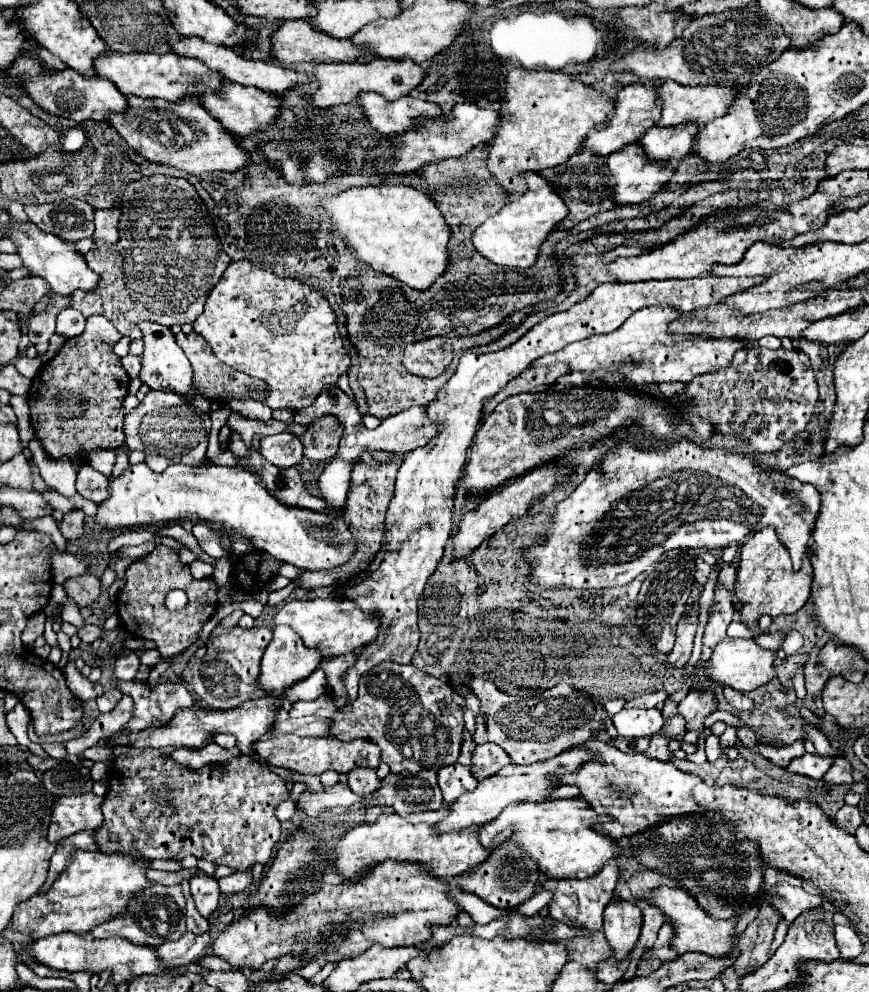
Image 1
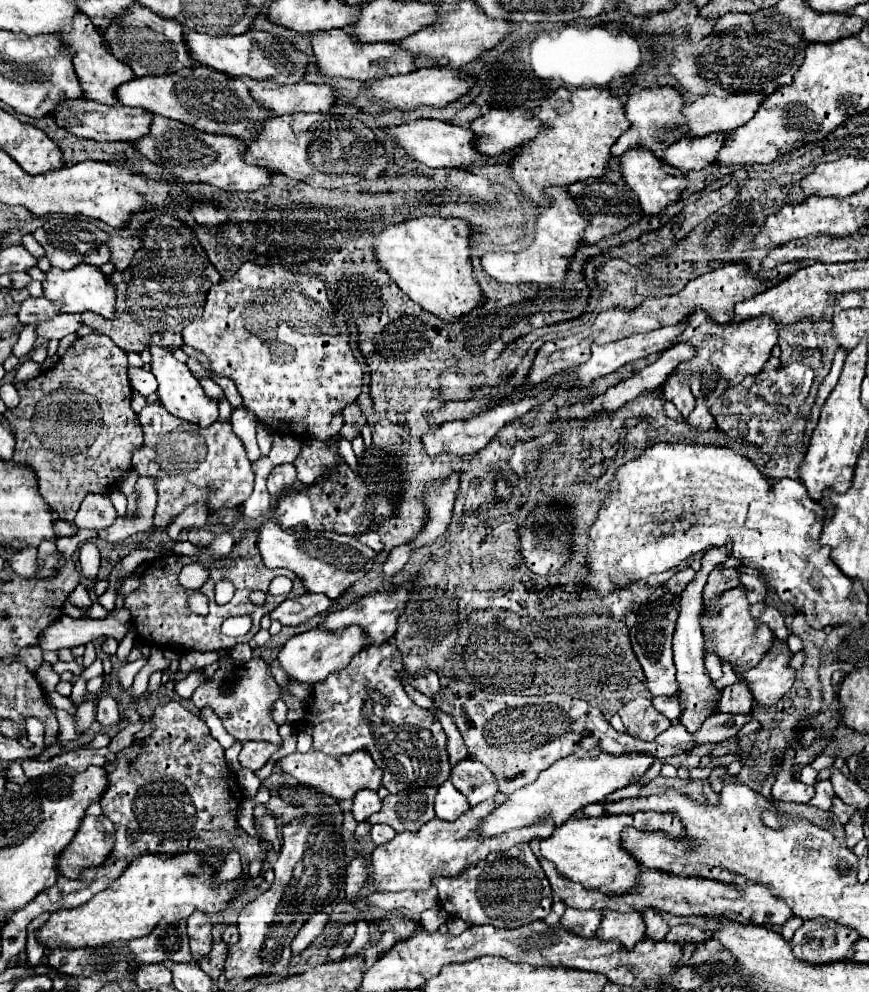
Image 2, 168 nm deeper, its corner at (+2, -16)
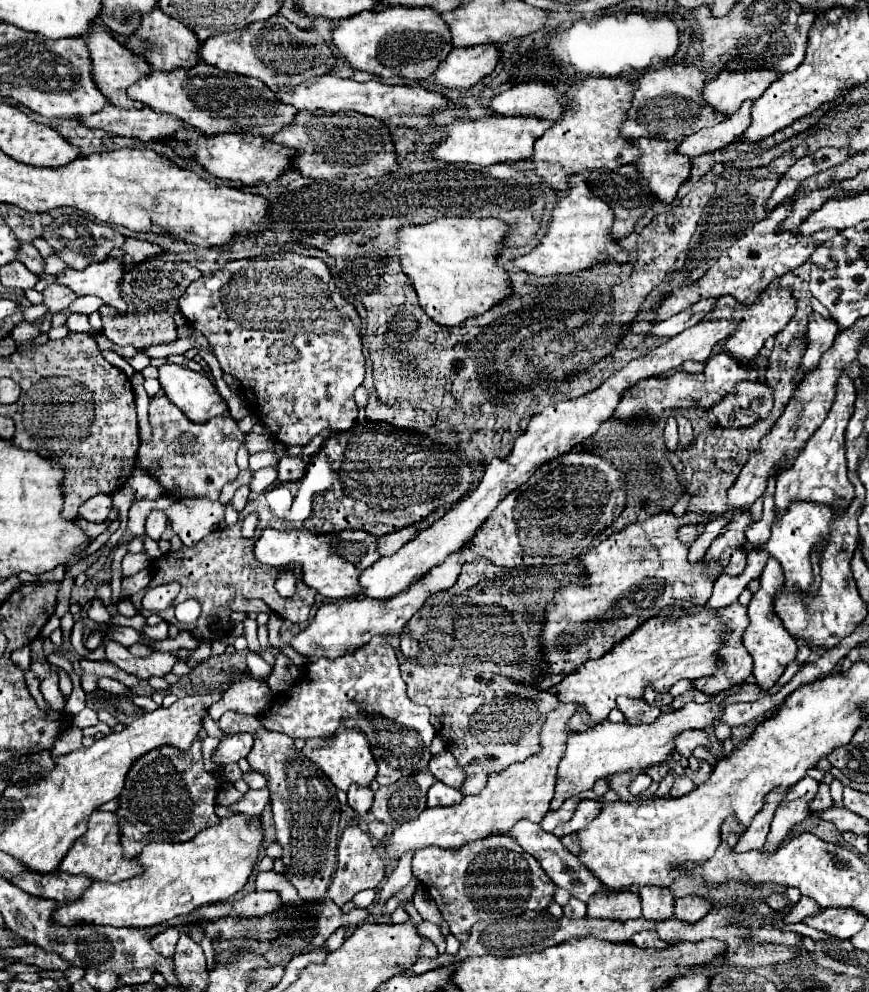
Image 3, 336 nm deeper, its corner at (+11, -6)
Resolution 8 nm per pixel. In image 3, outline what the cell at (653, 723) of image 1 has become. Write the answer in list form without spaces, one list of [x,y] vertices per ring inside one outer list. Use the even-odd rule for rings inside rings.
[[[683,730],[675,734],[673,744],[681,756],[689,758],[697,746],[707,746],[707,736],[701,730]]]

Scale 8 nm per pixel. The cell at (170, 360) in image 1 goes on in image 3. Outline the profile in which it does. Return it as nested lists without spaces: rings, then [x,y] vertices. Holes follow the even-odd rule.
[[[161,364],[159,384],[165,396],[193,422],[207,422],[213,416],[227,414],[227,404],[211,380],[181,364]]]

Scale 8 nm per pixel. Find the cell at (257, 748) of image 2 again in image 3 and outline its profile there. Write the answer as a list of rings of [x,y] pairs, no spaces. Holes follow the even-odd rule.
[[[239,732],[239,734],[229,734],[225,736],[215,754],[213,760],[217,764],[231,764],[231,762],[239,762],[241,758],[247,758],[247,754],[251,752],[253,746],[253,736],[247,732]]]

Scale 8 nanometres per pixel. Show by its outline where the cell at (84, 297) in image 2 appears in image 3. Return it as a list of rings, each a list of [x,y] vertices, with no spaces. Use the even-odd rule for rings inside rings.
[[[107,258],[103,262],[91,262],[85,270],[77,272],[67,268],[57,276],[57,282],[71,288],[77,296],[97,296],[103,304],[117,308],[121,314],[125,312],[125,304],[119,292],[119,280],[123,276],[121,258]]]

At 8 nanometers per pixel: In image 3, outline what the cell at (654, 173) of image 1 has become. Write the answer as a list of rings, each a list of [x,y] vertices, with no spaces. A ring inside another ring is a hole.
[[[639,138],[633,140],[633,146],[641,150],[635,168],[645,180],[649,180],[649,190],[661,202],[673,202],[679,186],[691,172],[691,160],[673,154],[677,140]]]

